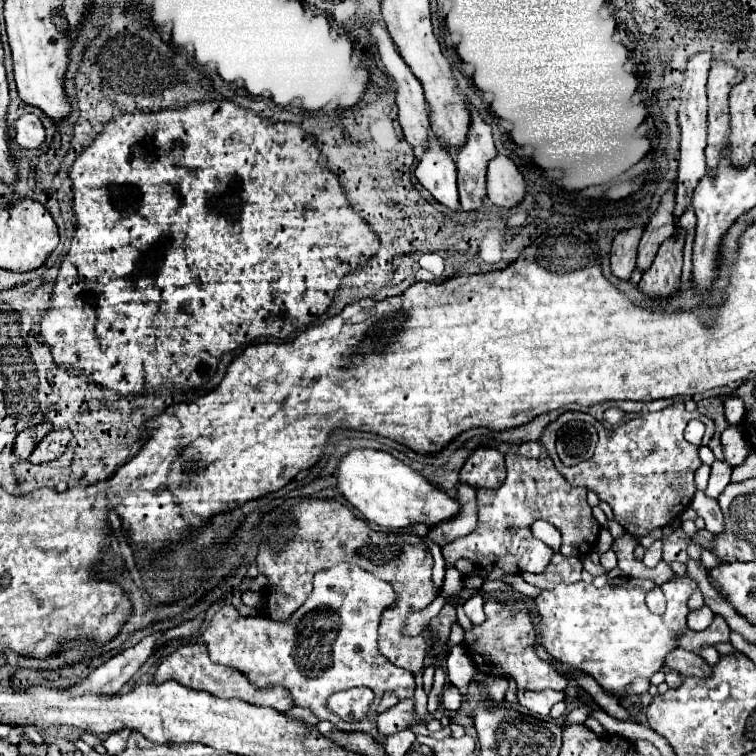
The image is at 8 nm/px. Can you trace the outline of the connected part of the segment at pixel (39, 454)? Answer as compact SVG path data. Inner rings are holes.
M67 427L65 429L53 429L53 431L49 431L43 437L43 441L37 443L37 447L31 453L29 461L31 463L47 463L47 461L57 459L65 451L69 439L73 439L73 433Z

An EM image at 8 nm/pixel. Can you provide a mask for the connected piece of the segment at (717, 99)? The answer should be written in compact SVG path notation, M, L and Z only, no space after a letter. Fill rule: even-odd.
M713 59L707 81L709 95L709 135L707 135L707 167L713 169L719 159L719 151L727 141L729 133L729 91L739 83L737 69L727 61Z

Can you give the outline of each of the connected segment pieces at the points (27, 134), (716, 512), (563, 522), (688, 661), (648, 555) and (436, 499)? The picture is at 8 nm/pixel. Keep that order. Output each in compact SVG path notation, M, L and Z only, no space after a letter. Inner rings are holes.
M25 113L15 121L15 141L23 149L37 149L45 141L45 129L41 119L33 113Z
M697 491L695 497L691 499L691 509L697 511L699 517L705 519L705 527L711 533L721 533L723 531L723 513L717 503L717 499L707 497L703 491Z
M509 449L505 455L505 463L507 479L499 489L477 489L479 519L475 531L441 547L445 567L449 569L455 567L455 561L469 559L477 569L485 571L503 569L505 573L541 573L549 565L555 551L531 535L531 523L537 519L549 521L561 531L561 555L585 557L595 547L599 535L599 523L591 515L591 507L587 505L587 489L567 483L549 457L527 459Z
M681 647L673 649L669 655L667 655L667 661L665 665L669 665L671 669L679 671L681 675L697 675L697 677L707 677L711 675L713 667L699 655L691 653L691 651L683 651Z
M663 539L655 541L647 551L645 551L645 557L643 557L643 563L647 567L655 567L659 561L662 560L662 551L663 551Z
M353 449L343 455L335 469L337 489L369 521L387 529L401 529L413 523L437 525L457 515L459 505L453 497L433 487L423 475L395 459L387 451Z

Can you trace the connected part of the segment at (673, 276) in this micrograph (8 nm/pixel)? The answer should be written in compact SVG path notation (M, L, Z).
M679 229L671 239L663 241L653 265L641 277L641 291L651 297L667 297L679 289L679 277L683 267L683 243L685 229Z

